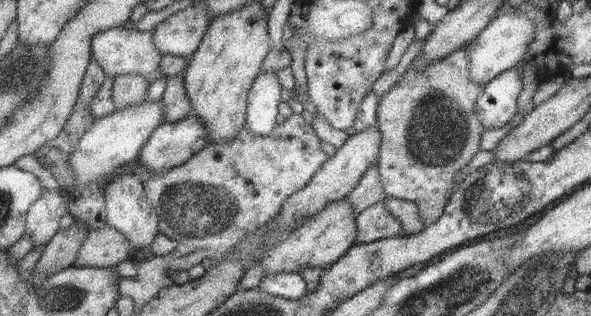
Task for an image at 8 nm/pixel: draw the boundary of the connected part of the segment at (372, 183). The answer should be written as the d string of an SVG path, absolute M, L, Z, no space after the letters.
M375 163L373 167L369 167L369 169L361 175L357 186L353 188L346 197L353 217L359 215L365 207L369 207L369 205L373 205L373 203L382 202L386 199L386 195L383 193L383 187L381 187L381 183L379 183L377 165L378 163Z

